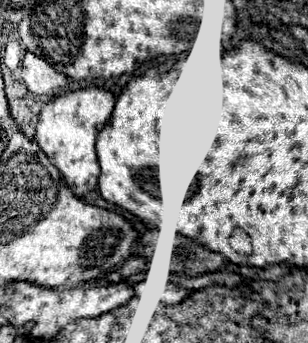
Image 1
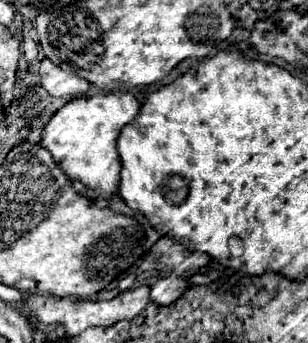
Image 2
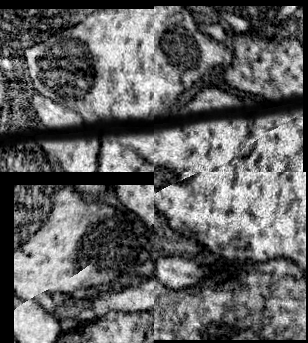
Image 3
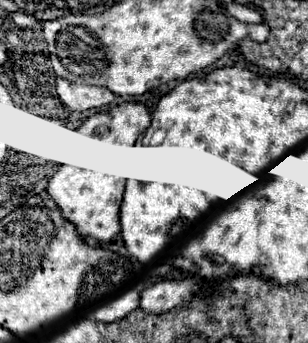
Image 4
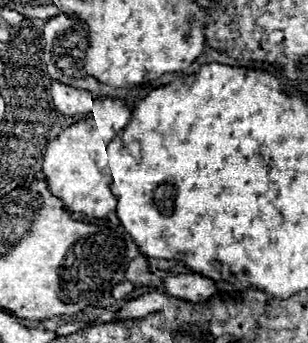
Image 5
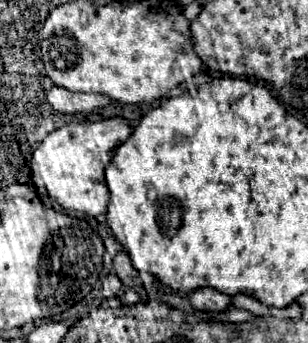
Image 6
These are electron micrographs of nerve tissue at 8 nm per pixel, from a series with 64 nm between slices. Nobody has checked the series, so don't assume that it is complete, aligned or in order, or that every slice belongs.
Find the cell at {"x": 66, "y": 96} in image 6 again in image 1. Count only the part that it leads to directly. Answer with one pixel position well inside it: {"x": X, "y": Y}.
{"x": 39, "y": 76}

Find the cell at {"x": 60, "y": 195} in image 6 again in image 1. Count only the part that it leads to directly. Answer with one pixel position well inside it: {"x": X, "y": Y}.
{"x": 68, "y": 133}

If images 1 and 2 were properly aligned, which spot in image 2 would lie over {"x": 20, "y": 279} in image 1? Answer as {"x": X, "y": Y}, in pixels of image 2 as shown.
{"x": 38, "y": 281}

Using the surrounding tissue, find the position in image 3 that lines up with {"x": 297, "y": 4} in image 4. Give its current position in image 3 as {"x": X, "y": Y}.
{"x": 257, "y": 30}

